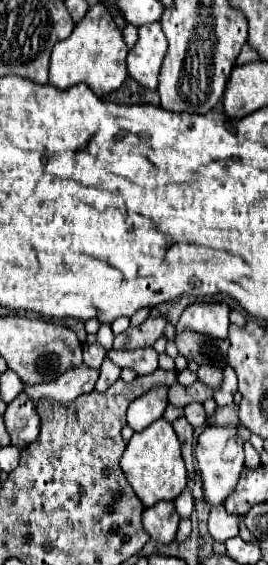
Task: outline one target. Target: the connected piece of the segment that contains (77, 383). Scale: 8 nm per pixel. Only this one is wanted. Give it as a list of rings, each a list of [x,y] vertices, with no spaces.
[[[81,363],[81,365],[69,367],[61,377],[57,377],[47,385],[31,385],[31,387],[23,385],[23,391],[35,401],[39,401],[41,397],[47,397],[53,401],[71,403],[79,395],[93,391],[97,377],[99,377],[99,369],[91,369],[85,363]]]

